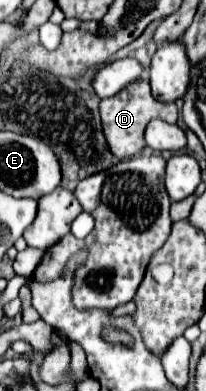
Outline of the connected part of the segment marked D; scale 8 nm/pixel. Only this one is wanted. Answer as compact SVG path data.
M143 80L141 82L135 82L135 84L129 84L127 88L123 88L123 92L119 92L119 94L107 98L107 100L101 100L99 110L101 110L101 122L103 122L105 138L109 142L111 152L117 158L135 156L135 154L139 154L145 148L143 132L145 132L145 126L149 124L149 120L163 118L165 122L175 124L177 122L177 116L179 116L177 106L175 104L161 104L161 102L157 102L151 96L149 82L143 82Z

